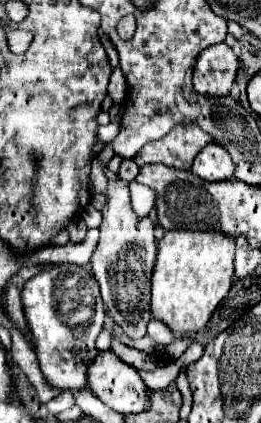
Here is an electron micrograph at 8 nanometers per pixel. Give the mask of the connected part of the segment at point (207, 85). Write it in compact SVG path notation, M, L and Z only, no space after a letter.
M226 43L212 45L198 55L194 67L194 91L208 97L228 95L236 79L236 71L238 71L236 53Z

